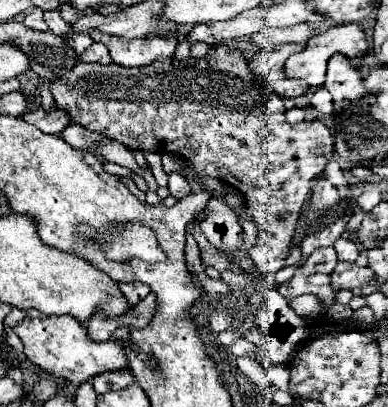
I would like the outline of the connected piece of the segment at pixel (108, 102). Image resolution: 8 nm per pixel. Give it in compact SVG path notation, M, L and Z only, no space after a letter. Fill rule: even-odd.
M219 44L219 46L211 46L209 48L209 54L201 60L197 58L189 58L189 60L177 60L177 58L159 58L155 60L153 64L149 66L143 66L143 68L123 68L119 64L109 64L109 66L103 66L103 64L83 64L79 62L73 70L69 70L63 78L51 82L51 92L53 92L53 98L55 98L55 104L65 110L69 114L69 118L75 122L75 124L81 124L83 128L91 130L91 132L99 132L99 134L105 134L107 138L113 138L121 144L125 144L129 150L151 150L151 152L159 152L159 154L177 154L181 156L183 160L187 160L191 164L191 168L199 174L199 176L211 176L211 178L217 178L221 180L223 184L229 184L233 190L237 190L239 194L243 194L245 202L247 202L247 212L253 216L253 220L257 222L259 230L261 230L261 244L251 248L249 250L249 256L251 260L257 264L259 270L263 270L265 274L275 274L277 270L281 270L285 266L285 258L289 256L289 248L291 248L291 236L295 232L295 226L297 226L297 218L299 218L299 210L305 206L305 202L309 200L309 194L311 194L311 182L319 176L323 176L323 170L325 170L325 164L327 160L333 156L333 146L335 146L335 136L331 134L331 130L315 120L315 122L301 122L301 124L289 124L285 120L285 112L283 110L277 110L275 108L275 102L273 98L279 98L275 94L275 90L271 90L271 86L267 86L259 74L255 74L251 68L249 68L249 62L247 58L235 50L233 46L227 46L227 44ZM281 214L285 214L285 220L277 220Z

